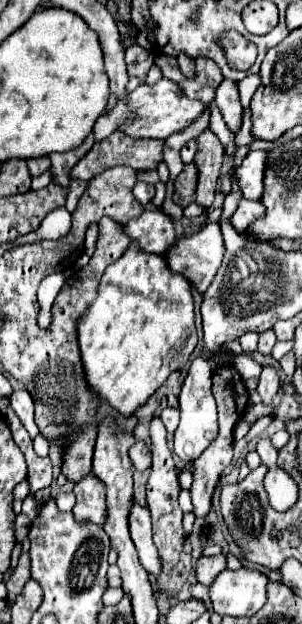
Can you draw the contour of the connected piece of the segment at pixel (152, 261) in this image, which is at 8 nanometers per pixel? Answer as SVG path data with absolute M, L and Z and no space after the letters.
M130 244L120 260L110 264L100 280L96 300L78 318L78 344L88 388L106 400L118 414L130 418L166 382L172 372L180 372L196 348L192 288L182 274L172 274L158 254L140 252Z

